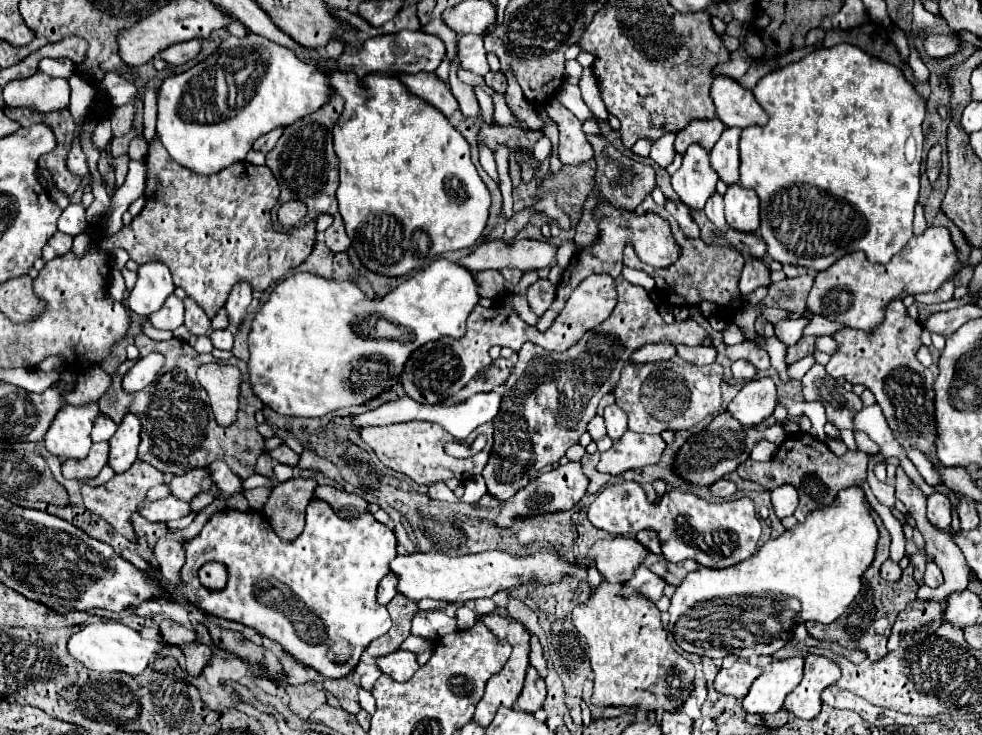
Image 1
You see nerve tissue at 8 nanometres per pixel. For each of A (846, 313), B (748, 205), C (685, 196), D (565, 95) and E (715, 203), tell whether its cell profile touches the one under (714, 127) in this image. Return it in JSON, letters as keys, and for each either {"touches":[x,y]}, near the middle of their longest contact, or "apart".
{"A":"apart","B":"apart","C":{"touches":[698,145]},"D":"apart","E":"apart"}

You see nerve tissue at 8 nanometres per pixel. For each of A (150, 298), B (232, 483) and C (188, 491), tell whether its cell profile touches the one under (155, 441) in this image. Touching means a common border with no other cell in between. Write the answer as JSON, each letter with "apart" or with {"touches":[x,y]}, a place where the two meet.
{"A":"apart","B":{"touches":[228,467]},"C":{"touches":[187,471]}}

